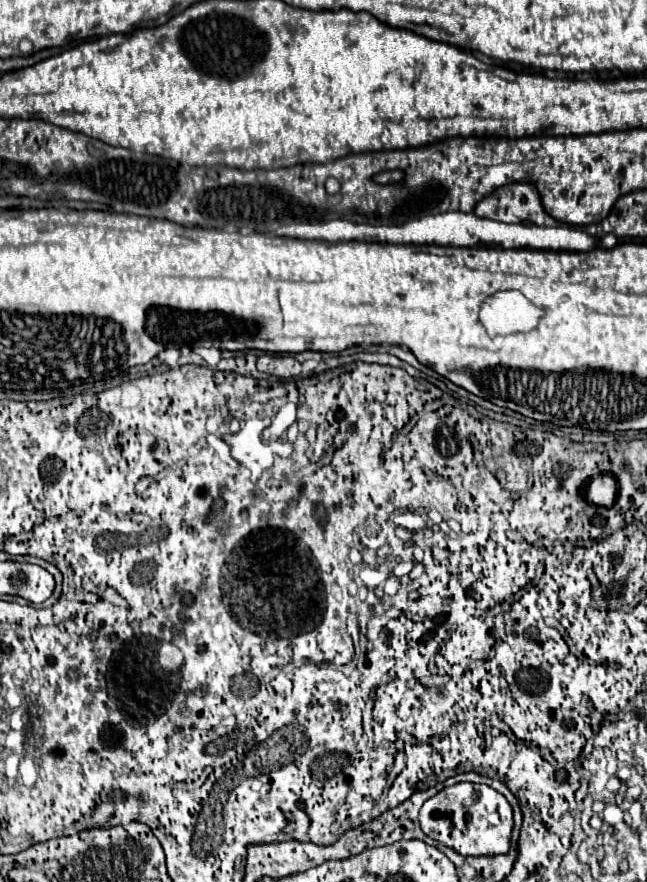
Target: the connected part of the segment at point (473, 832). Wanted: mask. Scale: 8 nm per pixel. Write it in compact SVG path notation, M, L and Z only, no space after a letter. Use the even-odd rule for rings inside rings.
M458 783L454 787L442 789L438 795L434 795L422 805L420 825L430 839L458 851L460 855L496 857L506 855L510 851L510 833L514 829L514 817L512 807L502 793L494 791L488 785Z

